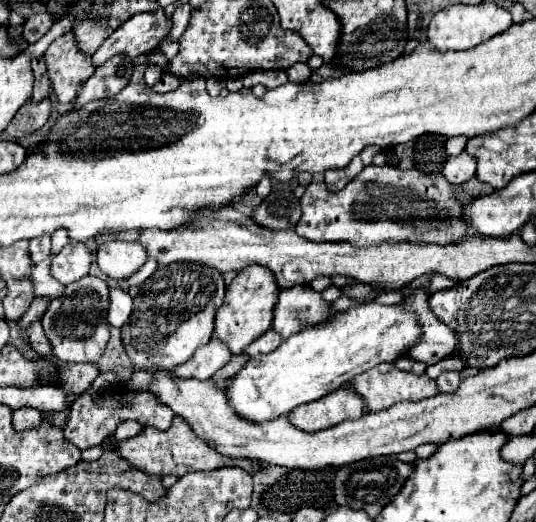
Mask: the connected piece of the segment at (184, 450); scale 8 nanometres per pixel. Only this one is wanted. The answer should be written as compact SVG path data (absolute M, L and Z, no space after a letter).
M174 417L172 425L166 431L160 431L156 427L144 427L138 435L118 441L114 445L114 453L122 457L126 463L130 463L134 469L140 469L146 475L152 477L164 477L164 475L176 475L182 477L188 471L212 471L220 467L242 467L246 471L256 471L258 463L248 459L230 459L216 453L212 447L208 447L182 417Z

